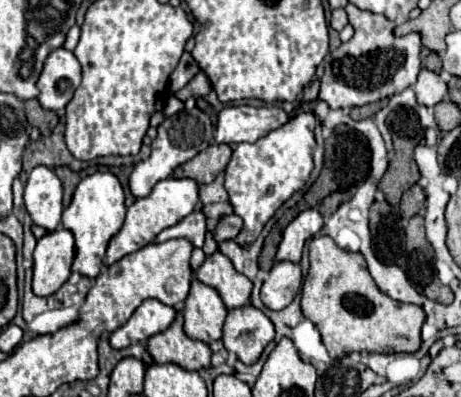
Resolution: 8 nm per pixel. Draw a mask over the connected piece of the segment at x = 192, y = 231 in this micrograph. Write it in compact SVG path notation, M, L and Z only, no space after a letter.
M193 211L191 215L187 215L181 223L177 223L175 227L169 227L165 231L161 231L161 235L157 235L157 243L163 243L167 239L179 239L185 237L189 239L195 247L203 247L207 235L207 217L201 211Z

